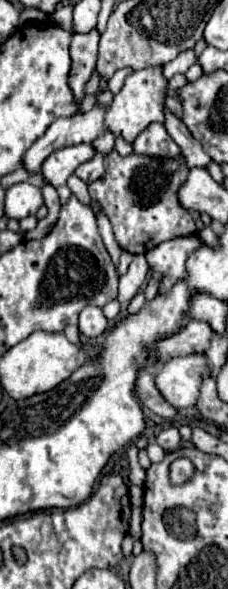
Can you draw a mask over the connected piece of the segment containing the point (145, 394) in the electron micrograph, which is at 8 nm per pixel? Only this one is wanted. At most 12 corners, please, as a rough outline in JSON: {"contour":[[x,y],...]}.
{"contour":[[151,372],[137,380],[139,400],[169,420],[177,410],[163,398]]}

